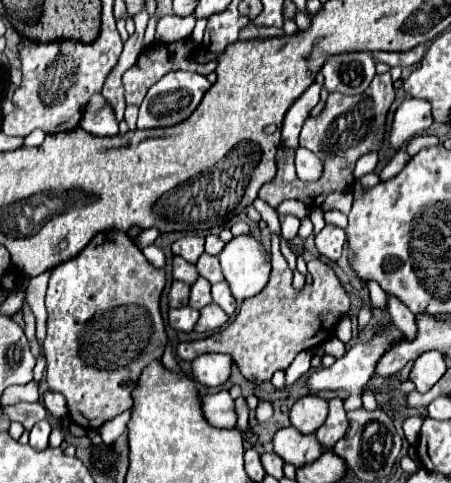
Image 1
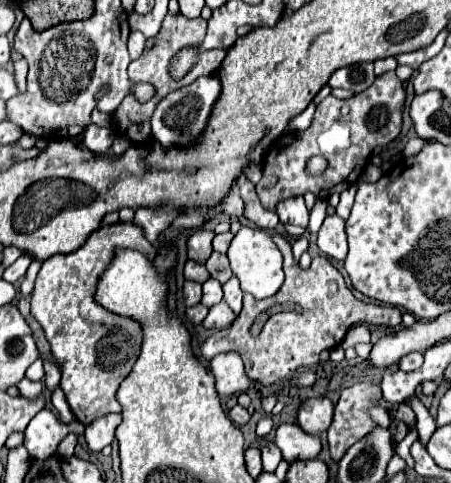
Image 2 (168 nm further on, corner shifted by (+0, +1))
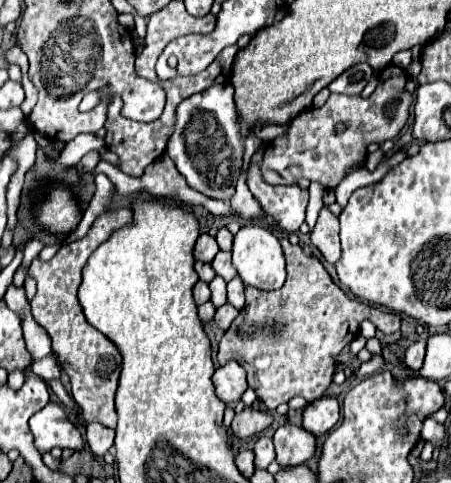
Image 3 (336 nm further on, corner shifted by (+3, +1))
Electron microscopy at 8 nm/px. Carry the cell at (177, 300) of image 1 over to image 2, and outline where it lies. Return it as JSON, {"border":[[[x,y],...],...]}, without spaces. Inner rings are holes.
{"border":[[[185,281],[185,285],[183,285],[183,295],[185,295],[185,305],[187,305],[187,307],[197,305],[197,303],[201,301],[201,295],[203,295],[201,285],[195,283],[195,281]]]}

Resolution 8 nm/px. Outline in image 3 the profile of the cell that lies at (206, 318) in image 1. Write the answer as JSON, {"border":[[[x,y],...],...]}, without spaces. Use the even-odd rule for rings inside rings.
{"border":[[[224,303],[220,309],[216,309],[216,315],[214,315],[214,323],[220,327],[220,329],[228,329],[230,323],[236,319],[238,311],[230,305],[230,303]]]}

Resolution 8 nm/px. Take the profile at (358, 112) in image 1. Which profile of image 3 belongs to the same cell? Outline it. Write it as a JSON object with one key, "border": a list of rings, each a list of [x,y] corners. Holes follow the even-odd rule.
{"border":[[[388,65],[380,75],[380,83],[378,83],[376,91],[368,99],[362,99],[358,95],[350,97],[350,95],[332,93],[320,109],[310,107],[310,109],[302,111],[296,119],[292,119],[288,133],[284,137],[274,139],[266,147],[266,153],[264,153],[264,159],[262,159],[262,165],[260,165],[262,179],[266,183],[272,183],[272,185],[294,185],[298,179],[304,177],[304,179],[310,179],[314,183],[320,183],[324,189],[336,189],[338,183],[346,175],[360,169],[360,163],[366,159],[366,147],[370,143],[374,143],[374,141],[384,143],[386,139],[394,139],[402,131],[402,127],[406,125],[408,109],[410,109],[410,103],[412,103],[412,95],[406,93],[406,89],[404,89],[406,81],[408,81],[408,75],[402,67]],[[338,123],[346,125],[346,129],[340,131],[340,133],[336,131]]]}

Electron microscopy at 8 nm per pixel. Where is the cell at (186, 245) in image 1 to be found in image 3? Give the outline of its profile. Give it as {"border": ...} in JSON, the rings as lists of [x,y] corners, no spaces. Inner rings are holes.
{"border":[[[202,233],[194,245],[194,259],[202,261],[202,263],[210,263],[218,251],[220,251],[220,247],[218,247],[216,239],[208,233]]]}

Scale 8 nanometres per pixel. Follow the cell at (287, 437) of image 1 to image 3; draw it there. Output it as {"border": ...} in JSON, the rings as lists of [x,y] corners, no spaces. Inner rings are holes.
{"border":[[[282,425],[274,433],[274,447],[276,447],[276,461],[282,467],[302,465],[316,453],[316,437],[308,433],[304,427],[296,425]]]}

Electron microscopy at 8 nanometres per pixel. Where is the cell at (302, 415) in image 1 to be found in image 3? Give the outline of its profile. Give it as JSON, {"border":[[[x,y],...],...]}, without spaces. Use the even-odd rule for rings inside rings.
{"border":[[[320,397],[308,403],[302,411],[304,429],[312,435],[324,435],[340,419],[340,405],[334,397]]]}

